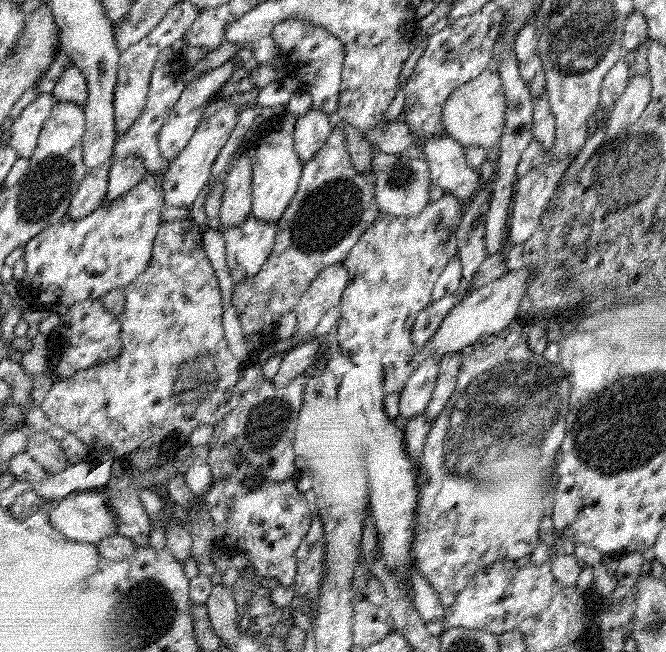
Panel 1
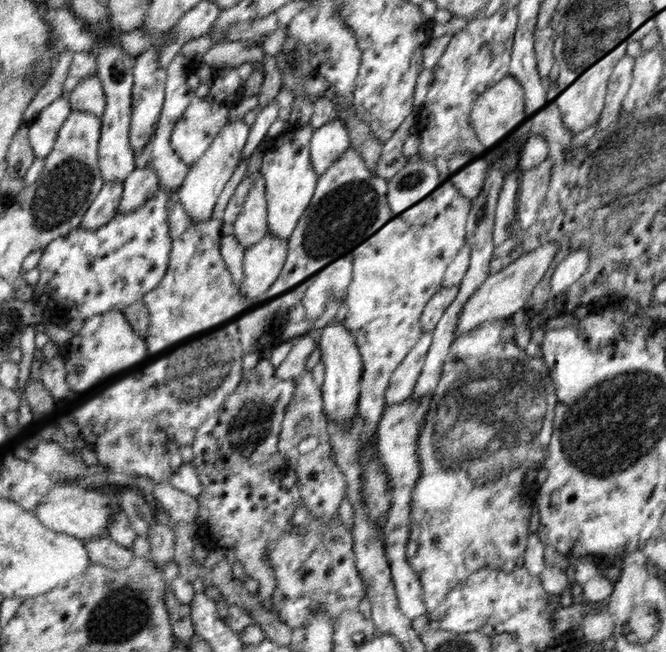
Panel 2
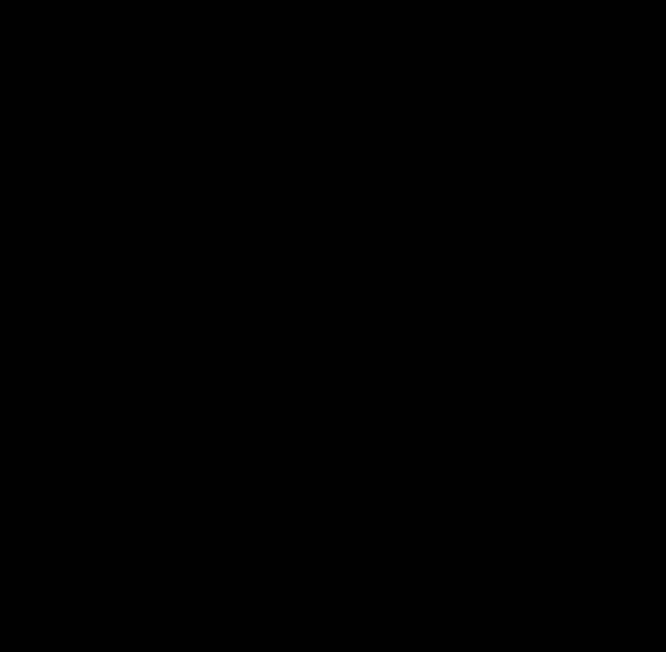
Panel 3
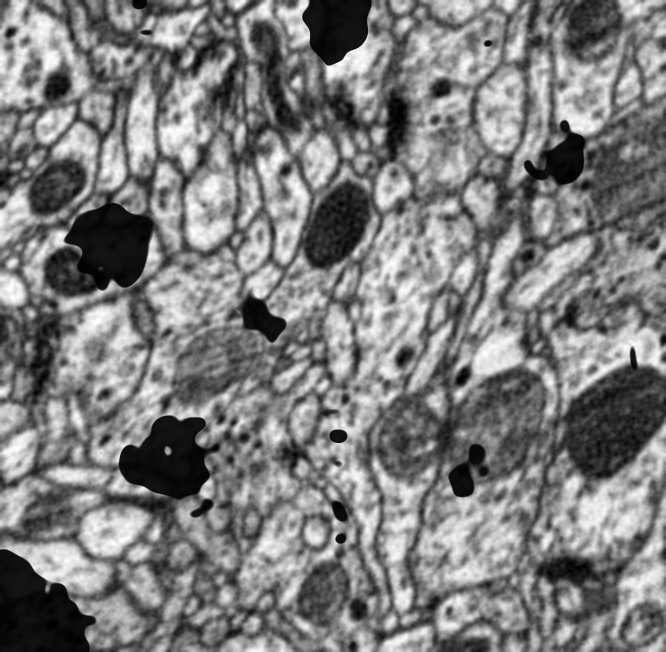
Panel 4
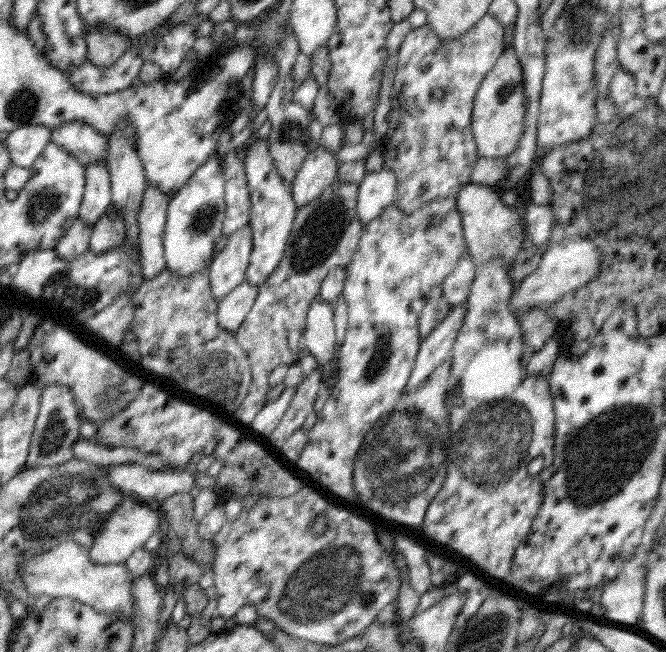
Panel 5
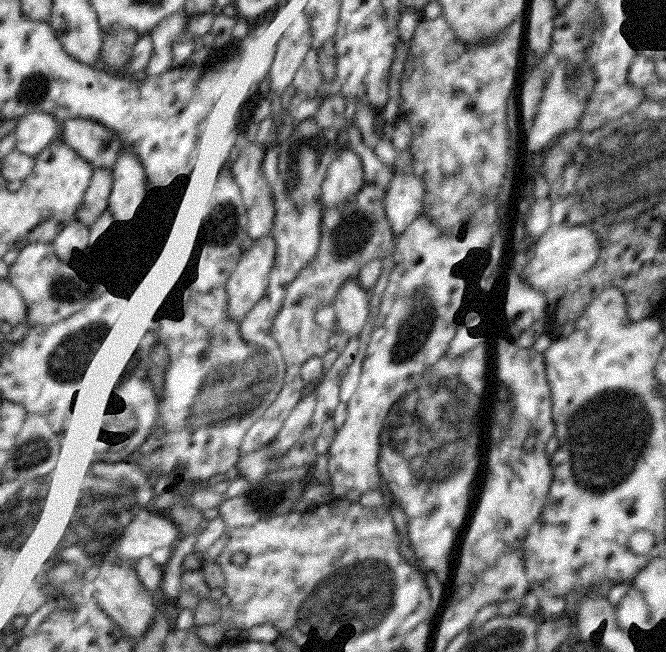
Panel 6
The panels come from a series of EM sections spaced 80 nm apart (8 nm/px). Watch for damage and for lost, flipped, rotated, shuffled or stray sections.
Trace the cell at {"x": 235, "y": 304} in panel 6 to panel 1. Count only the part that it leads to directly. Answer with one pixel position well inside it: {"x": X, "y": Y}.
{"x": 236, "y": 204}

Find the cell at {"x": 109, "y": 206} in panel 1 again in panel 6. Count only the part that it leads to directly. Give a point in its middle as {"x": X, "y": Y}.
{"x": 56, "y": 290}

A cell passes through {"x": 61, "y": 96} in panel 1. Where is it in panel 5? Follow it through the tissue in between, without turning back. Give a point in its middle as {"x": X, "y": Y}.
{"x": 84, "y": 142}

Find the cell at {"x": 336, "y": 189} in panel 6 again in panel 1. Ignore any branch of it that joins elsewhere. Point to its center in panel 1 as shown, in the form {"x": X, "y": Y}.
{"x": 313, "y": 129}

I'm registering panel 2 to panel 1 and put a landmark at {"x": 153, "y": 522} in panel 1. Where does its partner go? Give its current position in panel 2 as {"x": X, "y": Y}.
{"x": 133, "y": 516}

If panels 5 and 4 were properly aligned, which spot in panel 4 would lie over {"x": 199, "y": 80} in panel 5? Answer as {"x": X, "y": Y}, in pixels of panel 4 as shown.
{"x": 200, "y": 65}

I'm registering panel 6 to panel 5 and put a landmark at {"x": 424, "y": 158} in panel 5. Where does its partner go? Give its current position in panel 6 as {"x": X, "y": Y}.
{"x": 457, "y": 159}

